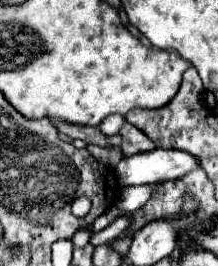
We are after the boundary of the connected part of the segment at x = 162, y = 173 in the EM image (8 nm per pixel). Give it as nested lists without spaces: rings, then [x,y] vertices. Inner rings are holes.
[[[154,149],[150,153],[140,153],[140,155],[122,159],[116,167],[116,177],[118,177],[118,185],[120,181],[122,185],[144,185],[144,183],[184,177],[186,173],[190,173],[190,169],[196,169],[196,167],[200,165],[194,161],[194,157],[190,157],[190,153],[182,153],[180,149]]]

